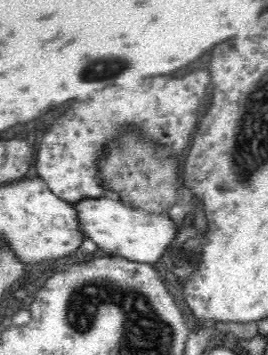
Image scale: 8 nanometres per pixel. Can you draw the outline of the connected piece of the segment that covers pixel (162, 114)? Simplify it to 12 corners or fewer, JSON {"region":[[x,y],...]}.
{"region":[[209,72],[75,100],[32,172],[71,204],[108,196],[97,160],[123,126],[181,154]]}

